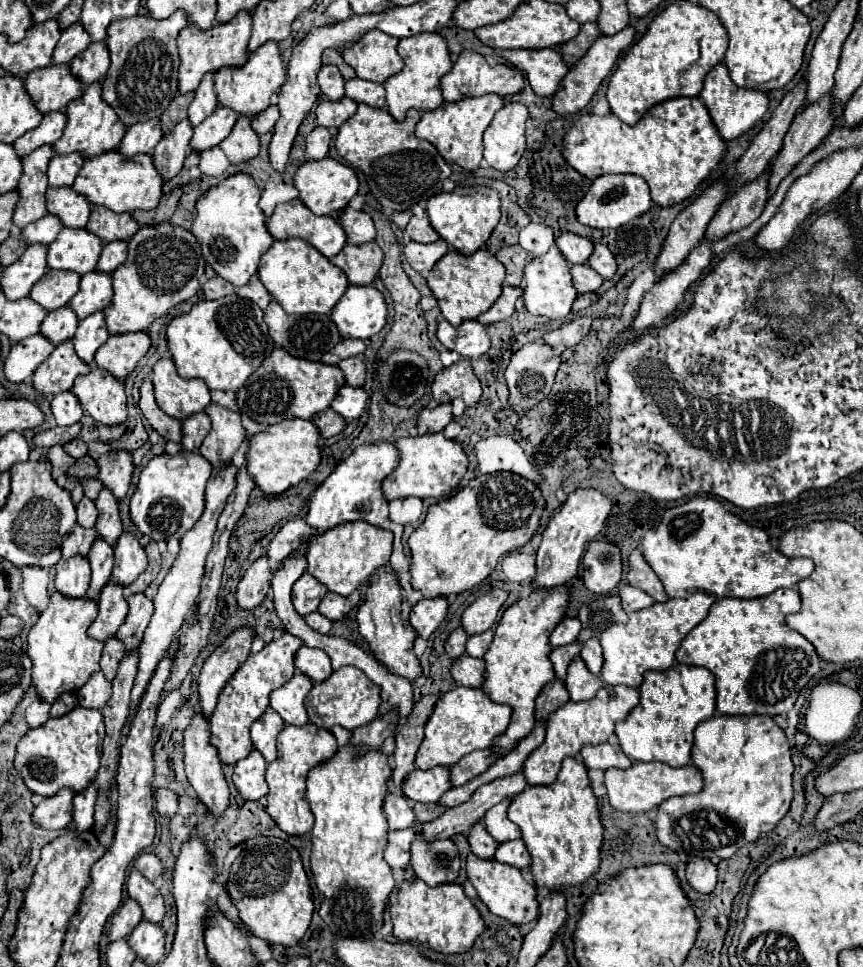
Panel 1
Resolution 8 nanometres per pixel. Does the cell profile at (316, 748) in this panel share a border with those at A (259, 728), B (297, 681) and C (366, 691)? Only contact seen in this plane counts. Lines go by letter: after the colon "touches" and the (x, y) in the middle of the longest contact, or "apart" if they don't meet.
A: touches (275, 745)
B: touches (297, 726)
C: touches (319, 727)

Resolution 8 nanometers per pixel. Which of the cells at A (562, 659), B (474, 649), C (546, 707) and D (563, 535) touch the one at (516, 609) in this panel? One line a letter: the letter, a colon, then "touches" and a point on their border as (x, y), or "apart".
A: touches (552, 664)
B: touches (490, 644)
C: touches (537, 697)
D: touches (550, 589)

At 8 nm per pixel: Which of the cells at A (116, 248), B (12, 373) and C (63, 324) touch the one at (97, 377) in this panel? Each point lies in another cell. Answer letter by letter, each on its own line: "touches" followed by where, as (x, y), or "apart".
A: apart
B: apart
C: apart

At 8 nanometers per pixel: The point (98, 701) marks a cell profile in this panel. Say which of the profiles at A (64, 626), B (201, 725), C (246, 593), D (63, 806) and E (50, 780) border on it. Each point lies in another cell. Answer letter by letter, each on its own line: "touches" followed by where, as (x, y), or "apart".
A: touches (87, 679)
B: apart
C: apart
D: apart
E: touches (88, 707)

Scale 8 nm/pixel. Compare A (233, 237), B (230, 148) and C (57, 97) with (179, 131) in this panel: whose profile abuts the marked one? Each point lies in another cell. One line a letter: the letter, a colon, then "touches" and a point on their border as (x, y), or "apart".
A: apart
B: apart
C: apart

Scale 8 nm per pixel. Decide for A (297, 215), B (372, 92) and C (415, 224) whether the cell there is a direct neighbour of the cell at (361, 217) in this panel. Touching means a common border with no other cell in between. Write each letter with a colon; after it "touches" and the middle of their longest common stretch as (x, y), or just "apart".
A: touches (341, 228)
B: apart
C: apart

